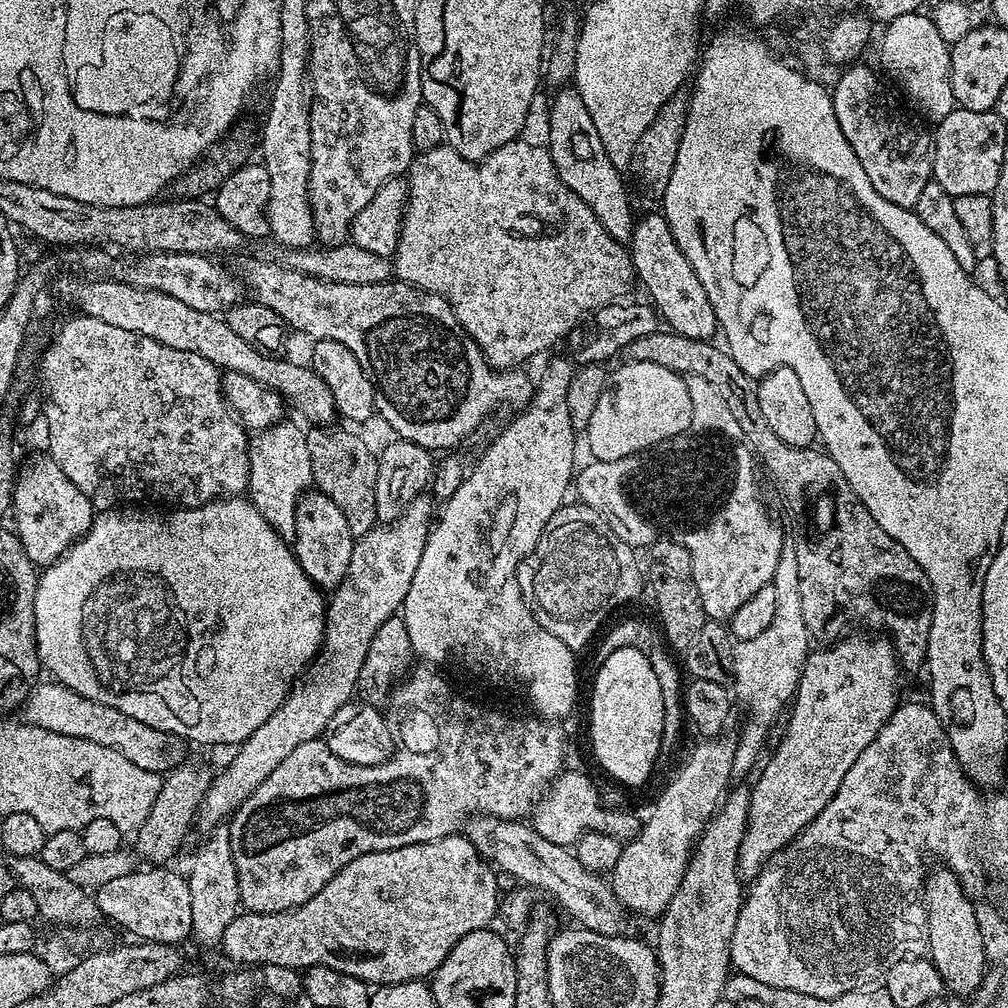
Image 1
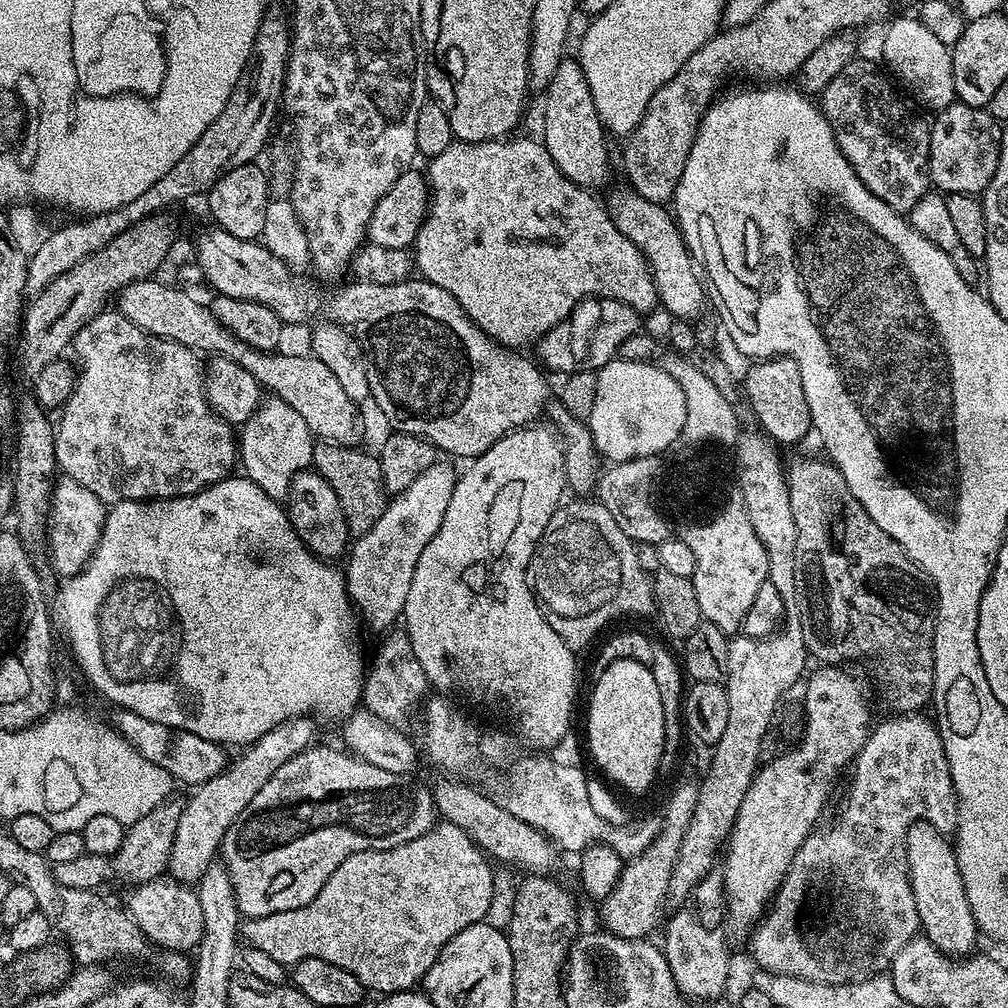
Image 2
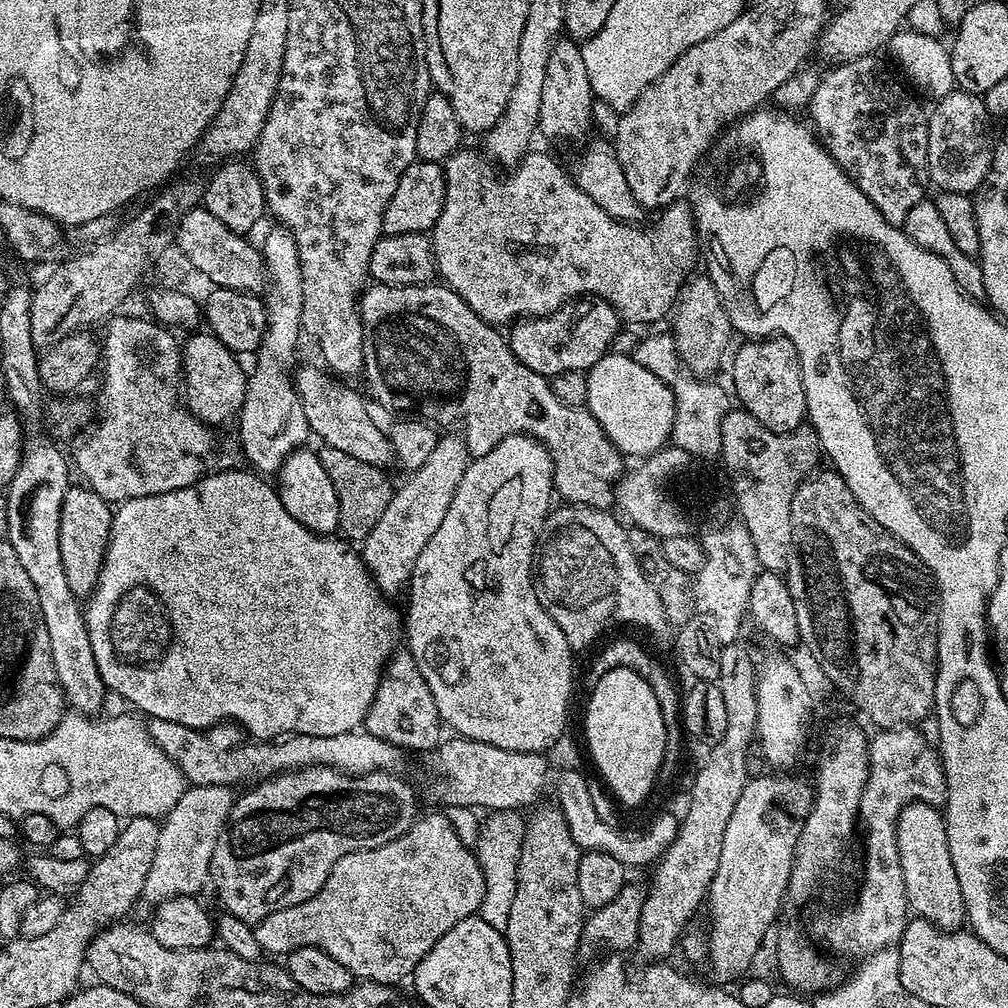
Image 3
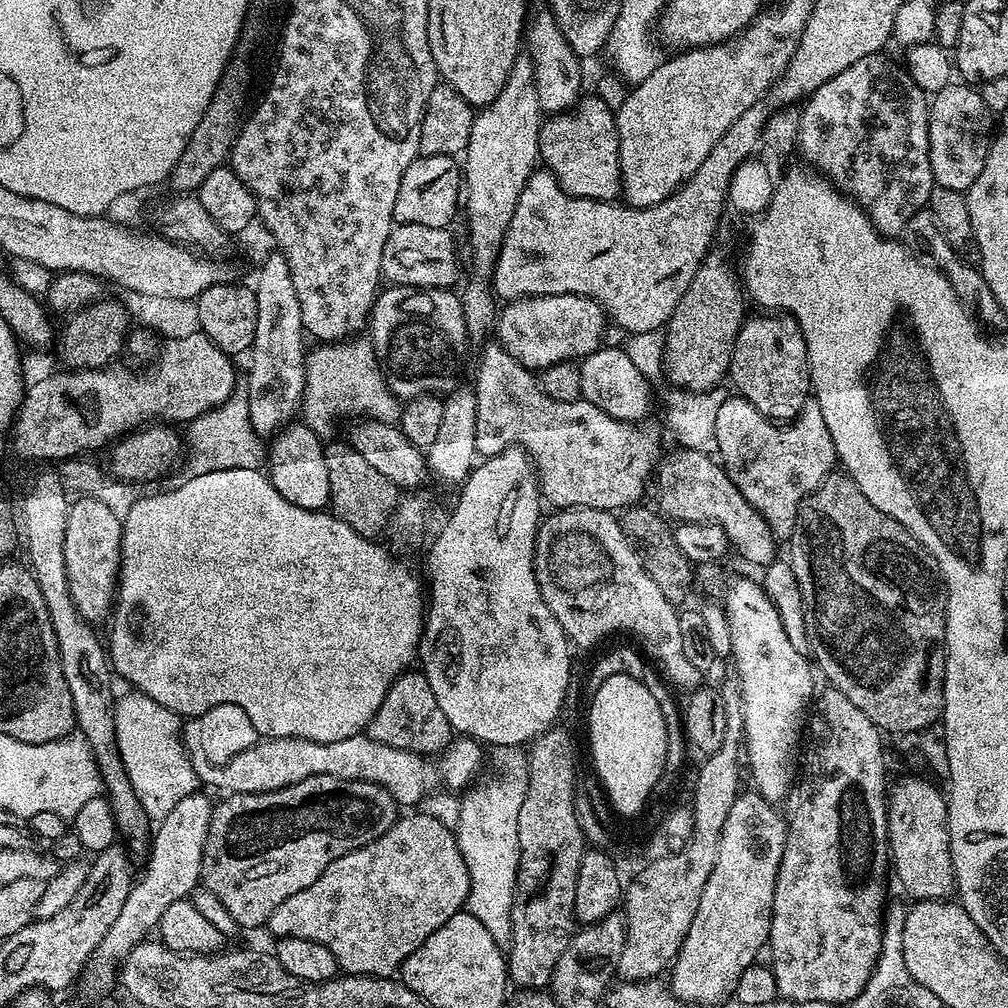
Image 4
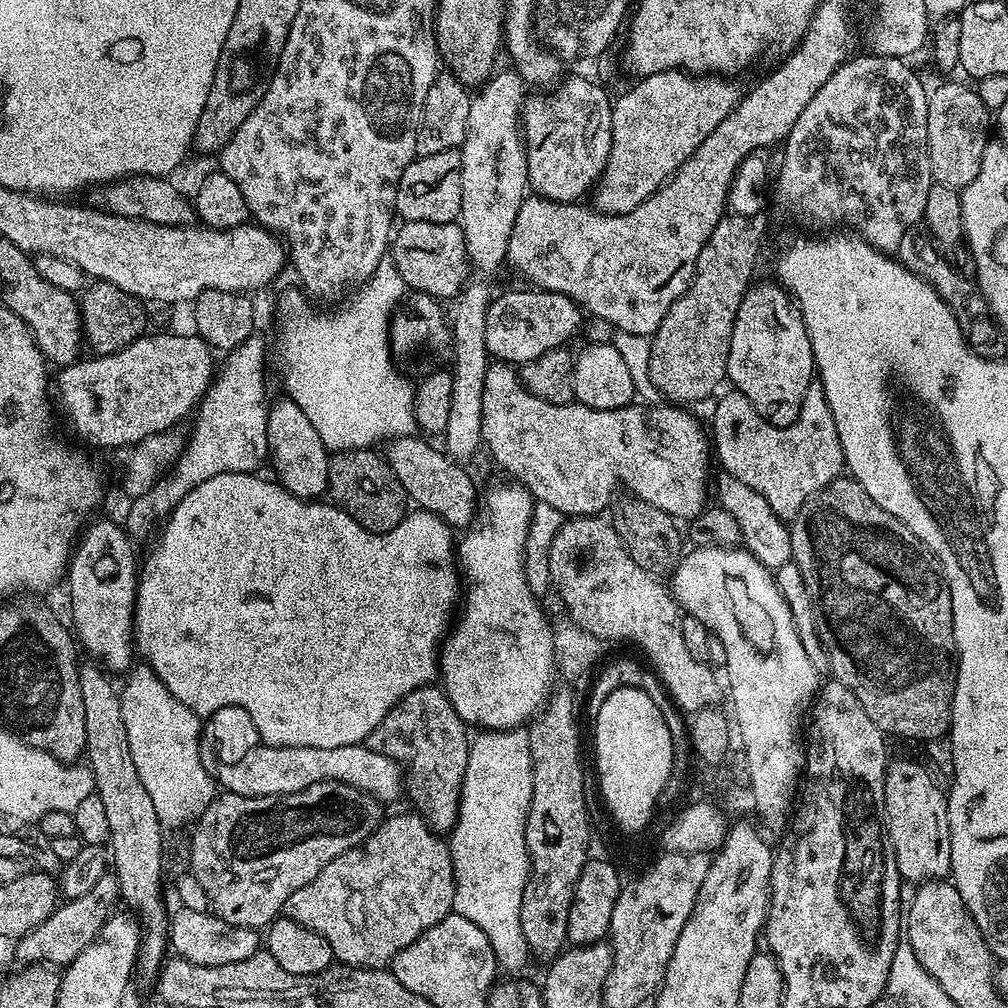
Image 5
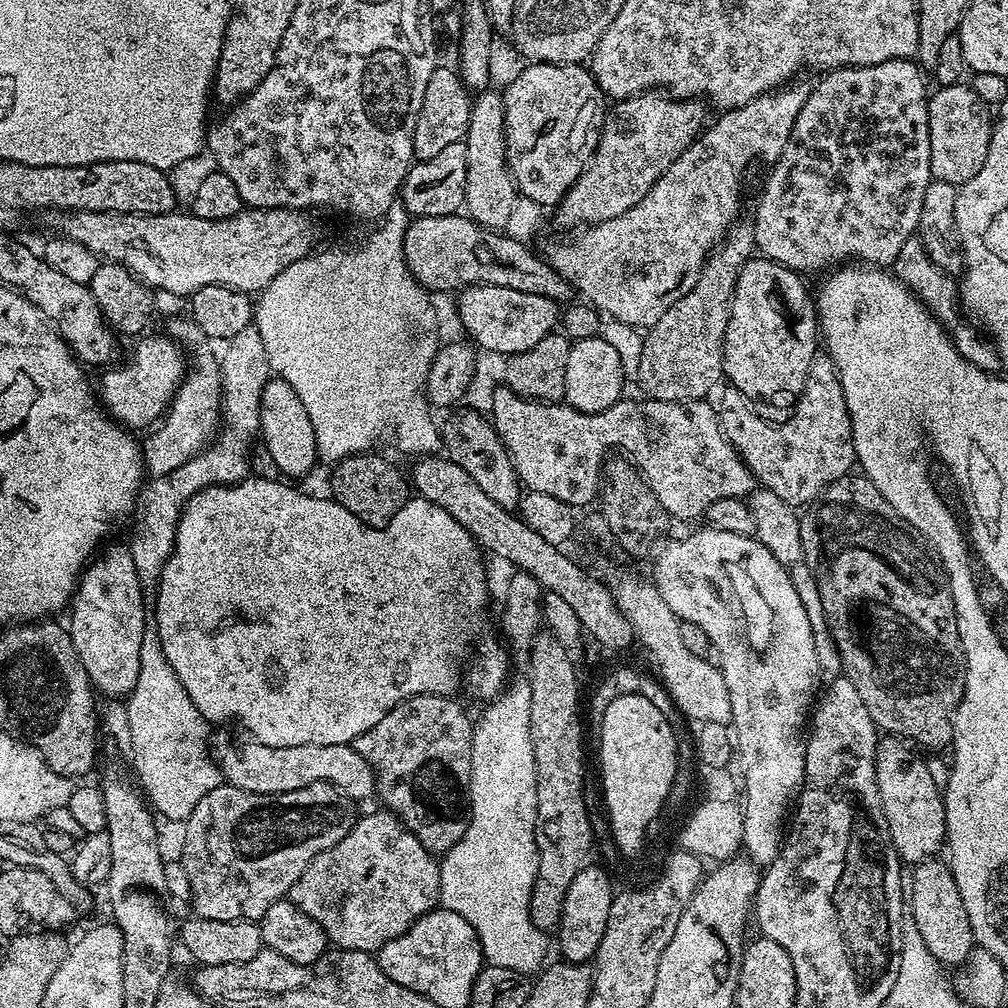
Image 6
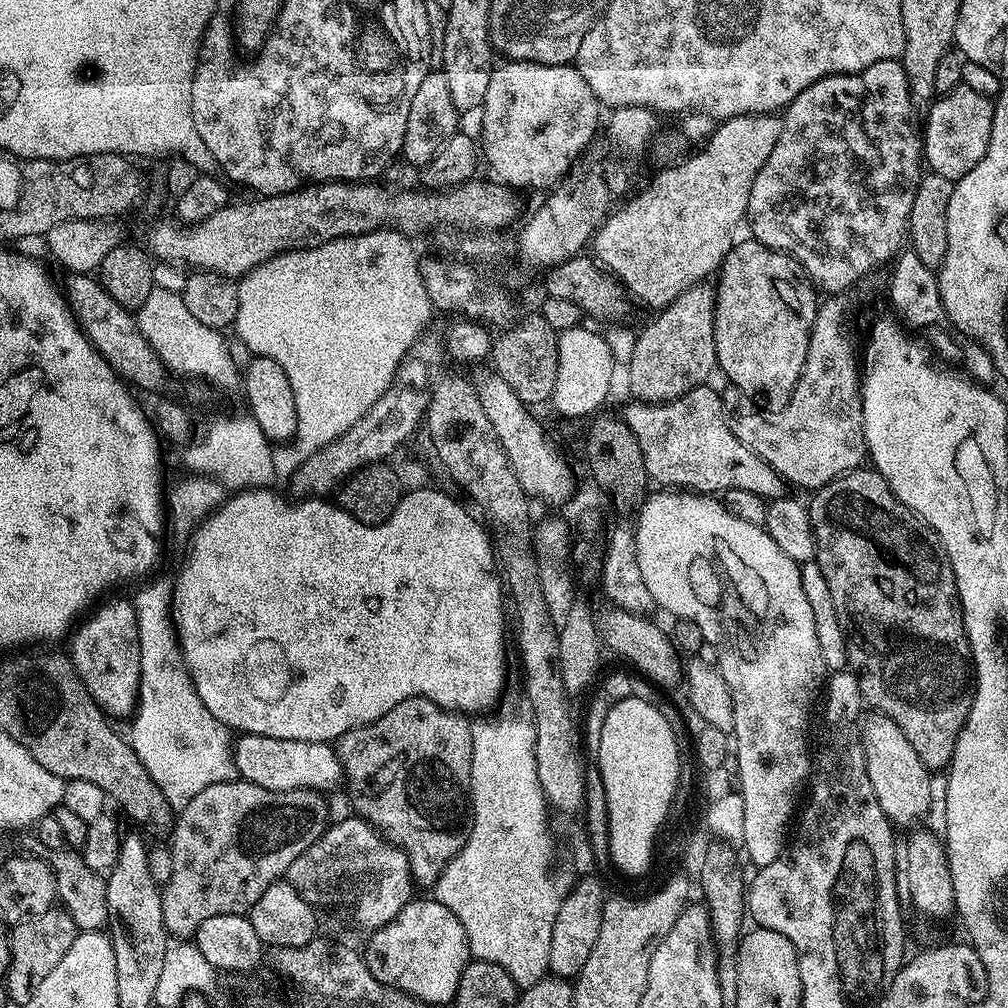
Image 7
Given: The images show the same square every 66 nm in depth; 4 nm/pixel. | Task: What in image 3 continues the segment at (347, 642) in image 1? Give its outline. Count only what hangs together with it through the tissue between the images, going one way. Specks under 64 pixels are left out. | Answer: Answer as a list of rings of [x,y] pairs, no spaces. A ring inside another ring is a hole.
[[[452,434],[437,439],[430,458],[409,475],[412,477],[401,488],[399,485],[393,491],[386,514],[378,518],[378,526],[374,526],[362,542],[364,565],[381,593],[392,594],[388,592],[396,592],[400,587],[401,591],[411,581],[422,546],[426,546],[426,542],[434,538],[434,530],[442,526],[442,518],[446,518],[446,510],[450,510],[450,502],[454,502],[454,490],[458,490],[458,482],[462,482],[462,474],[466,474],[470,457],[464,437],[448,435]],[[198,784],[185,787],[182,798],[163,817],[158,836],[158,850],[154,850],[154,862],[150,874],[146,874],[143,903],[155,906],[170,898],[201,895],[204,884],[209,883],[214,846],[228,816],[232,813],[234,792],[227,784]]]

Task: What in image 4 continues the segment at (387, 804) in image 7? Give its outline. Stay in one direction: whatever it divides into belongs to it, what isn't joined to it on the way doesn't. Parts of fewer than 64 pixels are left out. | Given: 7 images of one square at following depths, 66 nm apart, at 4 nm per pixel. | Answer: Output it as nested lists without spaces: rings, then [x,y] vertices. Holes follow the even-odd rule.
[[[409,670],[392,683],[392,688],[386,694],[382,706],[368,723],[366,735],[374,742],[421,754],[443,753],[454,739],[450,722],[438,706],[438,698],[434,698],[430,682],[426,682],[424,673],[420,670]]]

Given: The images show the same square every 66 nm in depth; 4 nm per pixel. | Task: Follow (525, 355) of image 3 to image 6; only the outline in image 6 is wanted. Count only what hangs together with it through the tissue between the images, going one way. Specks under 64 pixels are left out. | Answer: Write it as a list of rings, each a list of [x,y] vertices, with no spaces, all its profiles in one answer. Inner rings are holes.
[[[478,283],[459,289],[457,296],[460,296],[456,300],[460,320],[465,330],[473,336],[468,335],[475,347],[497,352],[500,358],[536,346],[542,338],[557,331],[561,323],[561,305],[542,294],[522,294],[522,290],[506,290],[506,286]]]

